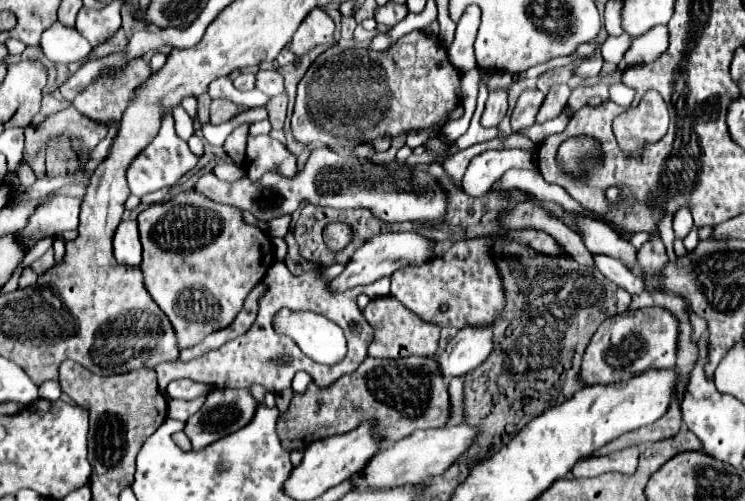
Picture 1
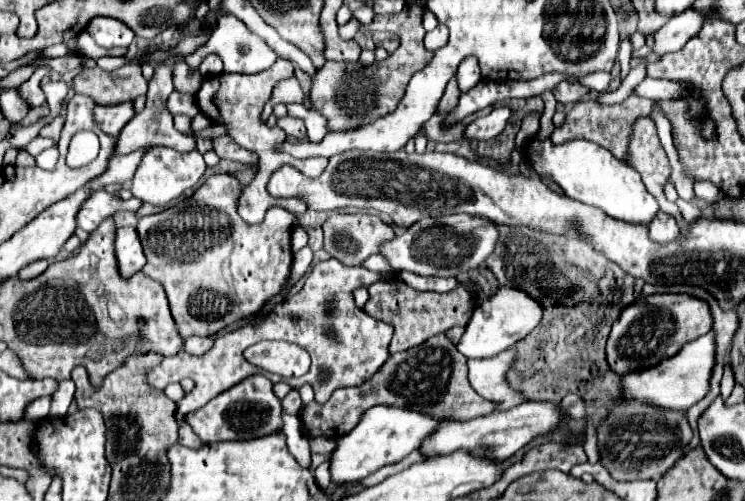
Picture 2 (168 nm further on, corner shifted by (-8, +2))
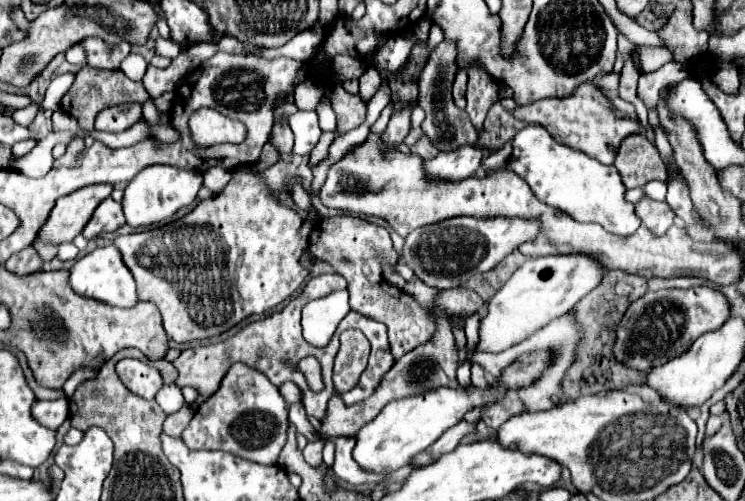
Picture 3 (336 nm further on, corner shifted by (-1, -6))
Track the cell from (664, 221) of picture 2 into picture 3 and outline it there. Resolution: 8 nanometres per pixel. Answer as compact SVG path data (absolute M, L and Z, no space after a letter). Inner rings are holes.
M642 198L636 204L636 214L652 234L666 234L674 222L674 212L670 210L670 206L652 198Z

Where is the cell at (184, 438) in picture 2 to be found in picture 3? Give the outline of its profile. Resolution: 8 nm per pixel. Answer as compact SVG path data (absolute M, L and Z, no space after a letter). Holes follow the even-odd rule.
M184 404L178 412L170 414L164 422L164 434L172 436L172 438L182 438L182 432L188 426L188 422L192 420L194 412L196 412L194 404Z

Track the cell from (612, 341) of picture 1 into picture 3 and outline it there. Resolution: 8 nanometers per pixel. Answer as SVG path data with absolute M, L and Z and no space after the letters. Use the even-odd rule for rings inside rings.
M698 286L690 290L646 292L632 302L626 312L626 320L616 328L616 340L612 346L614 358L628 368L650 370L686 352L704 332L718 330L728 320L728 302L720 292Z

